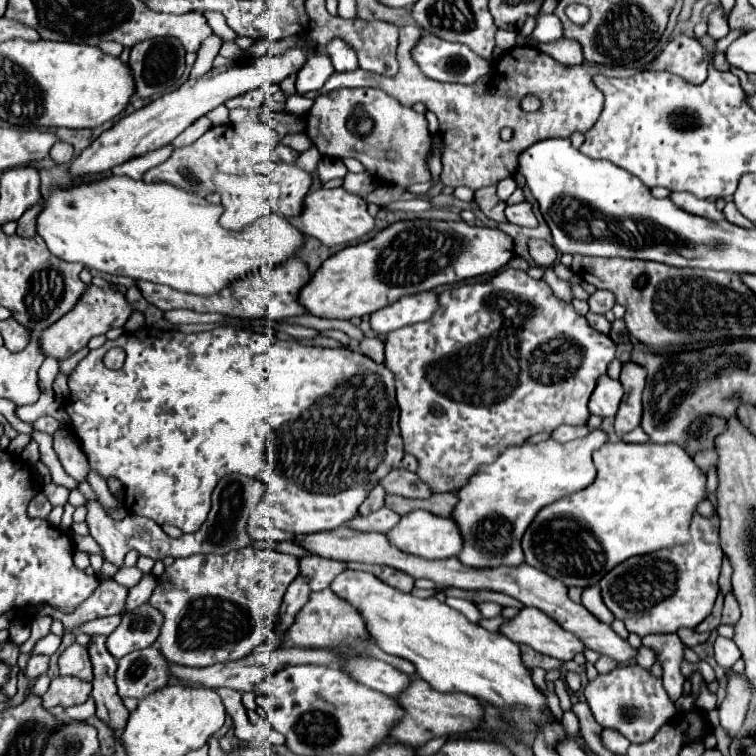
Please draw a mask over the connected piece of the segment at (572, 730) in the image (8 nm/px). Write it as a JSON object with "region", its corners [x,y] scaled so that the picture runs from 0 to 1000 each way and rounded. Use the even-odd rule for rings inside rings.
{"region":[[[755,938],[745,943],[742,955],[751,972],[757,978],[761,978],[766,966],[766,956],[762,946],[759,946],[759,942]]]}

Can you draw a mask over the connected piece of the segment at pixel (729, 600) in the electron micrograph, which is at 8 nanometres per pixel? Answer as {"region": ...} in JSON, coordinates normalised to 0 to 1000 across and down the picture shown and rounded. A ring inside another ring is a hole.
{"region":[[[968,782],[958,790],[958,808],[955,808],[955,824],[966,824],[971,827],[979,819],[979,803],[974,790],[968,787]]]}

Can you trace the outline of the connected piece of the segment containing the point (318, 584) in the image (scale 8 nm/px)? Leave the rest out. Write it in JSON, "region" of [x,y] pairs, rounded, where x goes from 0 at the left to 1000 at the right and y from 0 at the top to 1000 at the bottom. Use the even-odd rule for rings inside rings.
{"region":[[[405,734],[397,739],[397,758],[402,758],[402,763],[410,766],[415,782],[431,779],[439,771],[439,766],[455,753],[460,753],[458,745],[442,739],[429,739],[418,734]]]}

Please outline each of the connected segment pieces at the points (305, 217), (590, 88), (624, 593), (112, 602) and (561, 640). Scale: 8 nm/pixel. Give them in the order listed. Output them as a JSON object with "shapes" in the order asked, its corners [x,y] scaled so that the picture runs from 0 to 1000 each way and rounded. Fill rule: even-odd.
{"shapes":[[[[421,250],[415,255],[407,255],[402,266],[402,282],[397,287],[386,287],[386,298],[397,303],[402,311],[418,313],[423,321],[431,327],[444,327],[444,324],[458,324],[479,311],[489,308],[495,303],[495,287],[484,276],[484,266],[476,258],[460,255],[458,250]]],[[[540,33],[540,36],[529,38],[529,60],[526,60],[529,94],[524,102],[497,102],[497,97],[487,97],[481,91],[458,94],[458,97],[439,97],[423,120],[413,120],[405,126],[410,131],[415,131],[421,126],[437,123],[450,115],[497,115],[497,118],[508,118],[516,128],[526,131],[534,142],[561,136],[563,144],[579,155],[582,179],[590,187],[590,197],[585,202],[585,242],[587,245],[595,245],[595,247],[614,245],[614,247],[622,247],[624,253],[630,253],[635,247],[656,245],[661,237],[677,234],[683,229],[683,208],[696,194],[706,192],[709,187],[728,184],[728,181],[754,181],[759,173],[775,176],[788,163],[788,155],[794,152],[794,144],[799,142],[799,126],[783,110],[783,102],[788,97],[794,97],[794,86],[767,83],[767,86],[754,89],[754,86],[743,86],[743,83],[733,81],[728,73],[722,73],[706,62],[677,62],[667,70],[667,75],[661,75],[661,81],[653,81],[651,97],[646,102],[638,102],[630,112],[624,112],[624,115],[598,112],[598,110],[582,110],[582,107],[563,102],[556,94],[556,89],[550,86],[550,81],[545,78],[545,65],[556,54],[556,49],[558,49],[558,38],[550,33]],[[696,123],[714,128],[714,134],[717,134],[714,147],[693,149],[688,144],[685,136],[688,136],[690,126],[696,126]],[[664,168],[675,168],[680,173],[680,181],[675,187],[661,184]]],[[[918,679],[910,716],[868,731],[841,734],[815,747],[794,766],[796,792],[812,816],[825,821],[828,832],[847,843],[860,837],[894,837],[899,829],[918,832],[944,803],[955,734],[950,684]]],[[[148,766],[132,769],[132,774],[124,779],[124,784],[106,798],[95,811],[83,812],[71,807],[69,802],[52,800],[45,804],[45,815],[62,815],[78,819],[85,824],[85,837],[98,837],[108,824],[116,824],[122,819],[159,813],[164,808],[164,795],[169,790],[169,779],[156,774]]],[[[688,806],[688,811],[680,819],[672,819],[659,837],[685,853],[701,853],[709,864],[741,874],[757,874],[762,864],[772,861],[772,853],[767,853],[757,837],[746,837],[741,827],[730,827],[712,806]]]]}

